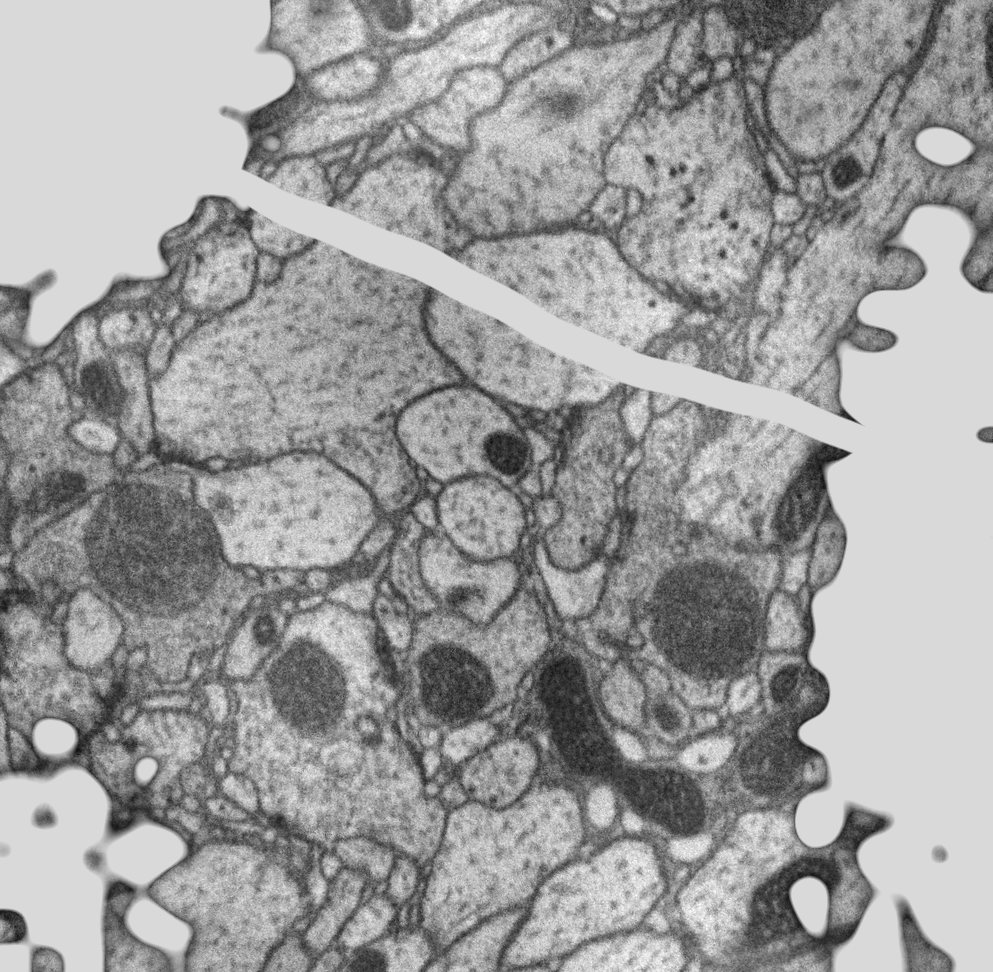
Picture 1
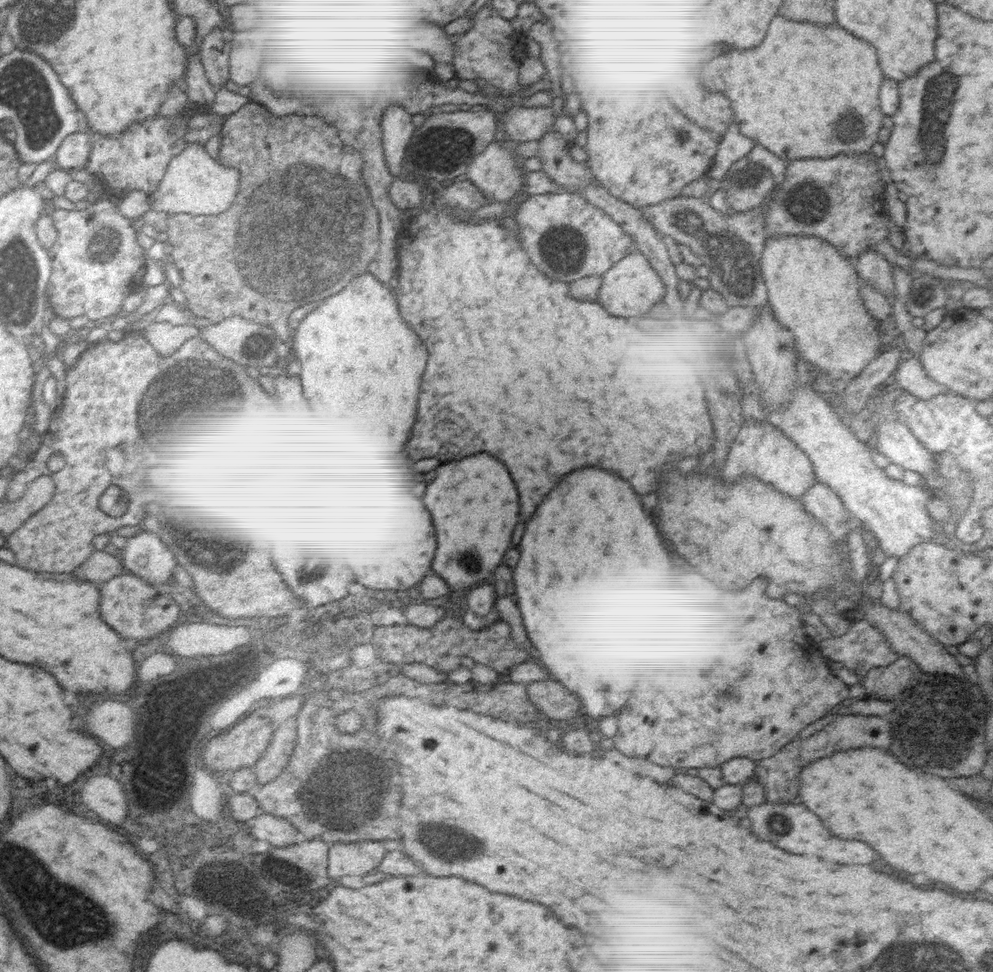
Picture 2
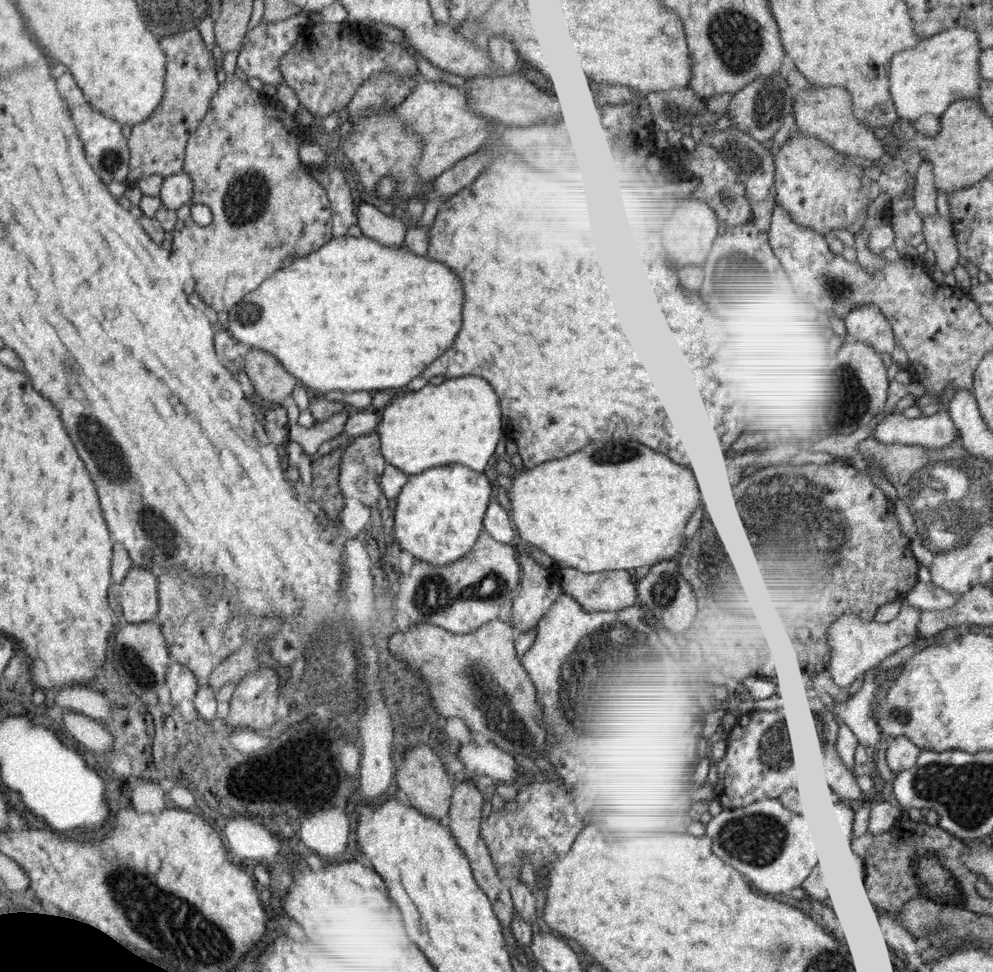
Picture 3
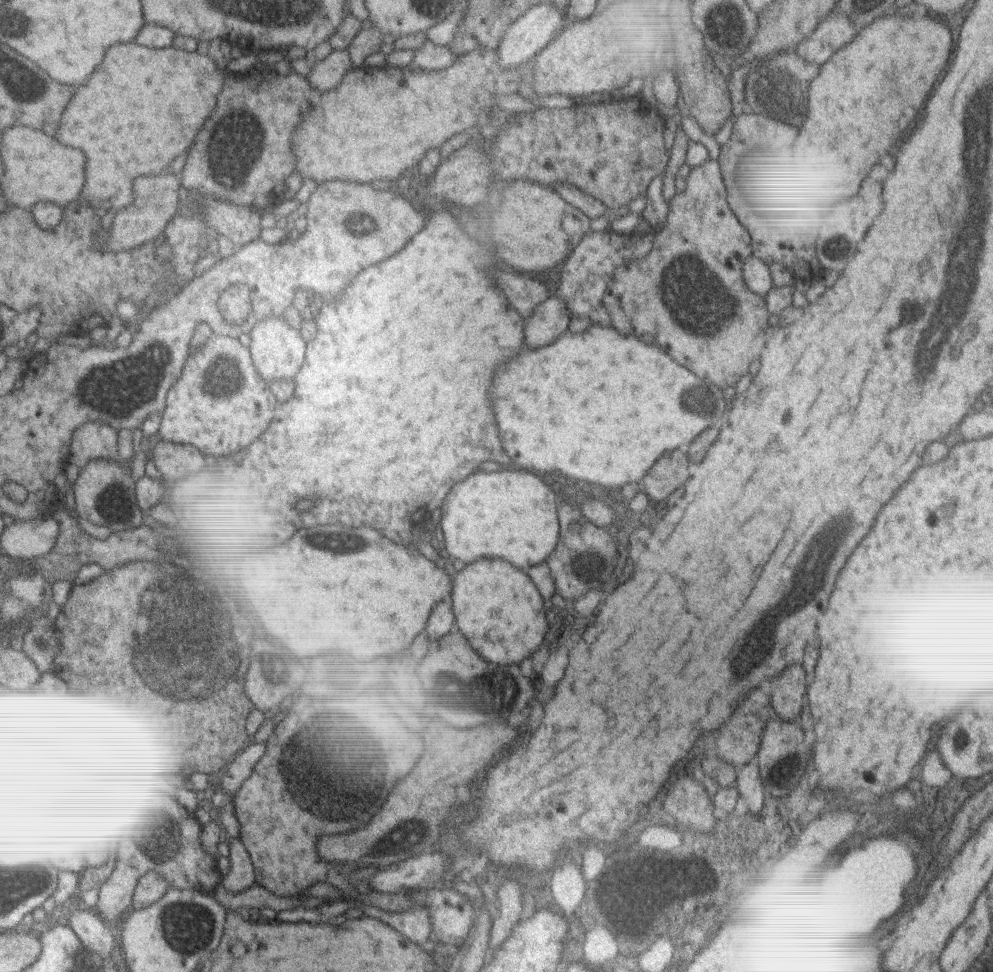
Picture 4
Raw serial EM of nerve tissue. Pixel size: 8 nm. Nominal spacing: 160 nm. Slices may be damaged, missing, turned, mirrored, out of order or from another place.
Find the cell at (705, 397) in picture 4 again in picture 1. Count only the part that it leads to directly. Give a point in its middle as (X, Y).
(564, 305)

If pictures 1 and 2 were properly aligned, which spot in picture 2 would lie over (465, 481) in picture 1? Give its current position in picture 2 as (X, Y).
(430, 517)

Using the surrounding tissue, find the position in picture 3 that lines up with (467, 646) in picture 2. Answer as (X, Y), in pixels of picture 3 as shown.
(333, 444)

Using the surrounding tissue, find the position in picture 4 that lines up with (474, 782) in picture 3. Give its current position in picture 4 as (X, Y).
(464, 870)

